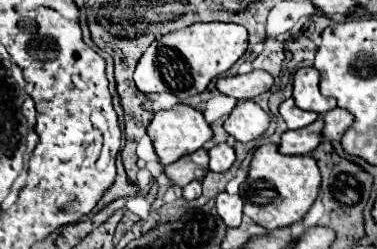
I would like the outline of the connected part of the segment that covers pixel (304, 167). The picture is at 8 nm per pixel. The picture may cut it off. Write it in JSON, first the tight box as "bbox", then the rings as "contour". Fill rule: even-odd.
{"bbox":[240,145,320,229],"contour":[[[262,145],[254,151],[248,167],[248,177],[240,187],[244,215],[264,229],[290,227],[302,221],[320,191],[320,169],[310,155],[282,155],[278,145]]]}

